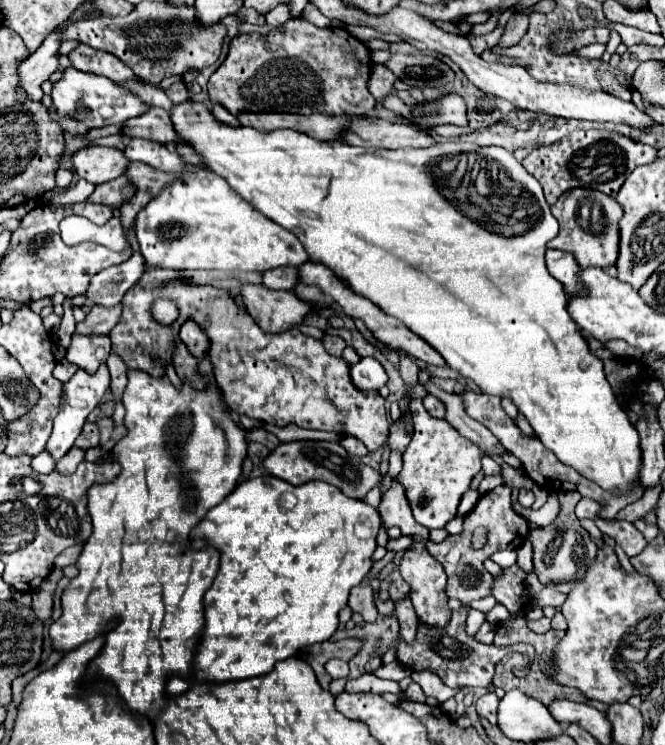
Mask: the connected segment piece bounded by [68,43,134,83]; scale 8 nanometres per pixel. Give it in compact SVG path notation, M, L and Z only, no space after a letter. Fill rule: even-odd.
M78 43L78 47L68 53L68 59L72 61L72 65L76 69L88 71L94 75L104 75L104 77L112 79L114 83L122 83L122 81L134 77L134 73L128 67L124 67L124 63L120 63L120 59L116 59L114 55L108 55L104 51L96 51L84 43Z

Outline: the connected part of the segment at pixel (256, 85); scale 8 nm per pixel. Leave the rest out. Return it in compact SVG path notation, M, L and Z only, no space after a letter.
M294 17L282 25L282 31L272 31L266 37L260 33L238 35L230 41L224 63L212 73L208 81L208 95L212 103L224 105L232 115L240 111L274 111L274 113L300 113L300 115L368 115L376 99L368 91L372 75L372 59L366 43L352 37L340 27L316 27L302 17Z

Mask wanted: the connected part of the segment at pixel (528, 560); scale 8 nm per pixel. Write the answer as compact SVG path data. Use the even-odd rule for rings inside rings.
M528 541L522 543L522 547L518 549L518 563L520 567L524 567L524 571L532 571L532 545Z

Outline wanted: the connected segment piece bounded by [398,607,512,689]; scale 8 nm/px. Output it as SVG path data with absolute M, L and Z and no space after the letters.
M460 607L458 611L452 613L450 625L444 629L434 629L434 633L432 633L432 627L420 625L418 635L416 635L416 643L412 643L412 645L402 643L402 647L398 649L398 661L404 663L406 667L410 667L412 671L436 673L444 681L444 685L448 685L452 689L462 687L462 685L488 687L492 683L496 663L502 661L512 649L484 645L484 643L476 641L474 635L466 633L466 615L468 615L468 609Z

